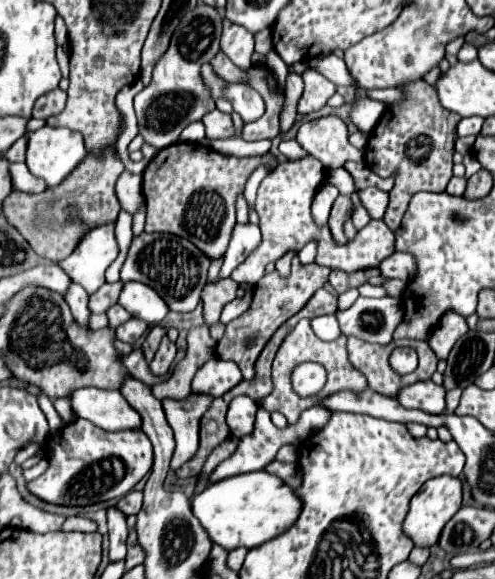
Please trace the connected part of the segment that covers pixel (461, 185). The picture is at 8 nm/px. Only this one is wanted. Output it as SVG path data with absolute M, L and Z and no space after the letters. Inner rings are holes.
M453 177L449 181L449 185L447 185L447 193L451 193L451 195L463 195L465 187L467 187L467 179L465 177Z

